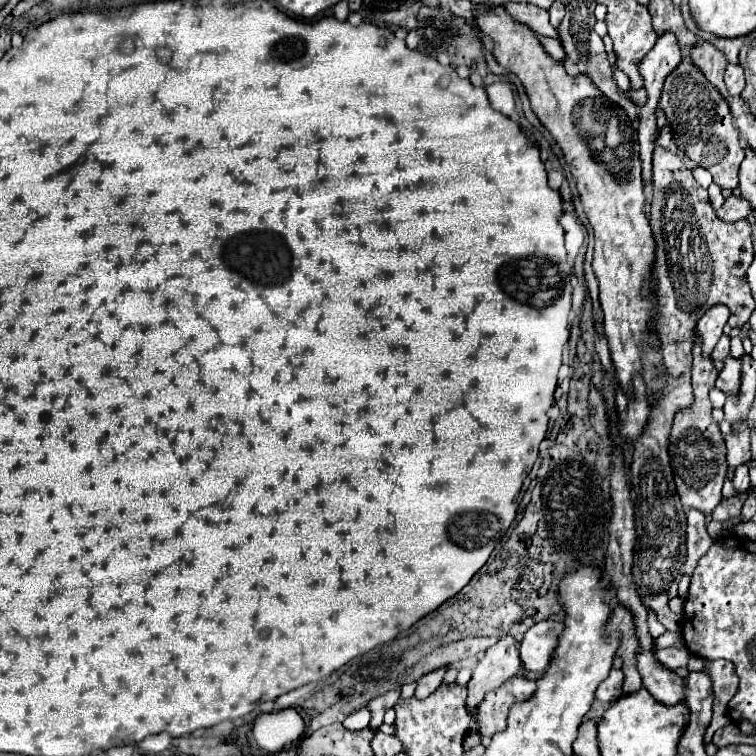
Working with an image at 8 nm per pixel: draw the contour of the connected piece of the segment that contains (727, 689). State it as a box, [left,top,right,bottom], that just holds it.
[688,658,738,742]

